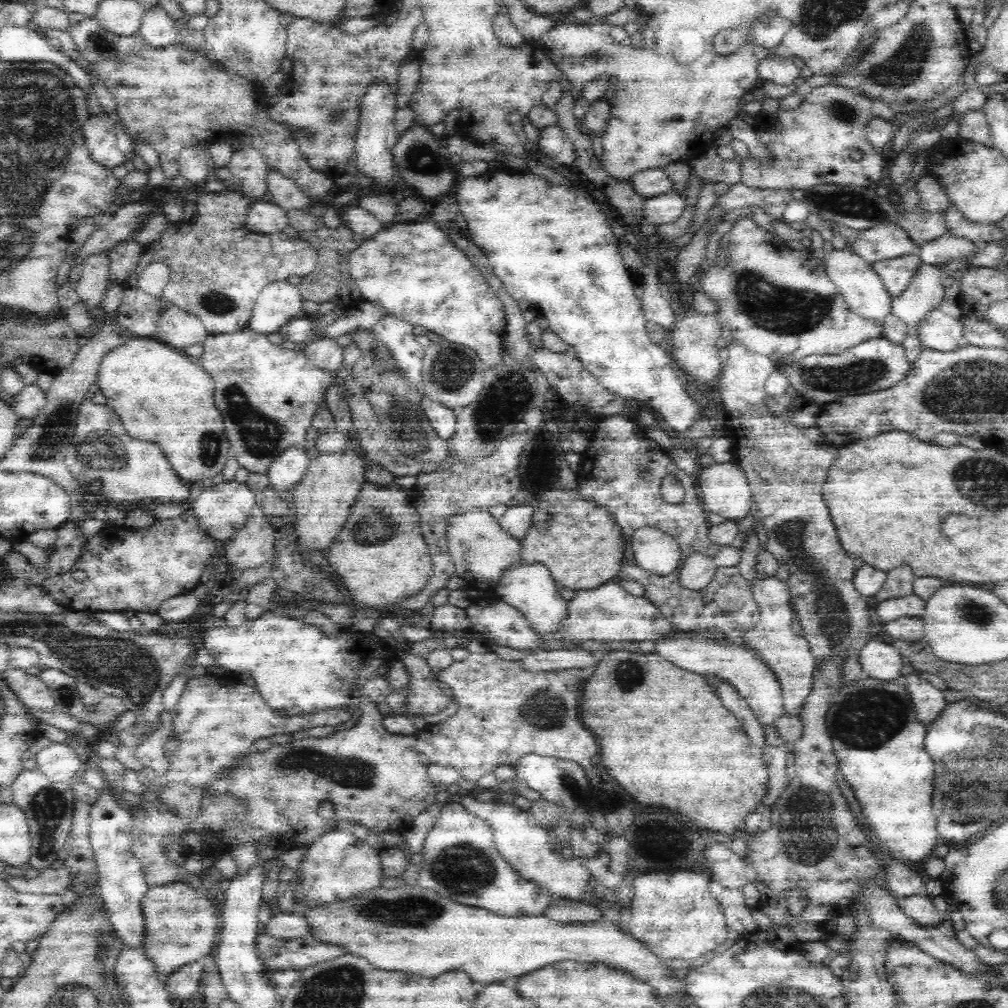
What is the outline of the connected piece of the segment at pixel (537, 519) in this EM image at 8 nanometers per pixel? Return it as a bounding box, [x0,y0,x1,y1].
[521,490,624,590]

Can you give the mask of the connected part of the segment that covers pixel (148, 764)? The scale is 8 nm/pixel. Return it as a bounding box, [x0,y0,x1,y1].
[134,710,172,775]

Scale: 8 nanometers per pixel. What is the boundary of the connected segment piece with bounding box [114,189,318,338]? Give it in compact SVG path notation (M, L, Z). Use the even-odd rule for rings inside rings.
M237 189L200 194L195 200L196 218L170 222L160 240L144 249L138 268L122 282L125 291L114 321L132 337L154 338L161 306L170 303L198 317L209 335L235 333L248 327L256 298L266 284L310 274L318 256L308 242L248 230L245 216L251 202ZM150 262L164 262L171 270L160 297L150 297L138 286L140 274Z

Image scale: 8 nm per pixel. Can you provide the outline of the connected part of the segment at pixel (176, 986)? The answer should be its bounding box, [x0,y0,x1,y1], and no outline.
[165,961,203,1000]

